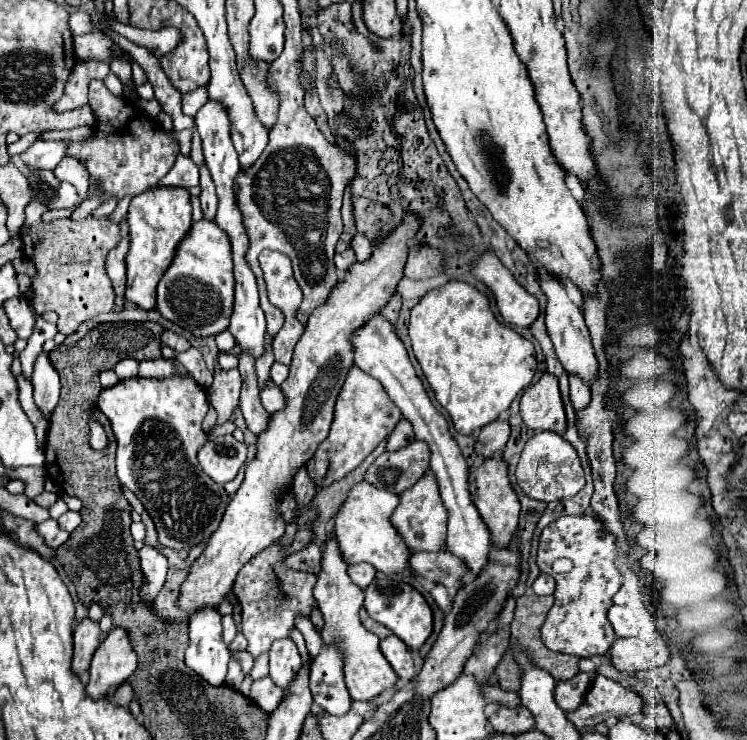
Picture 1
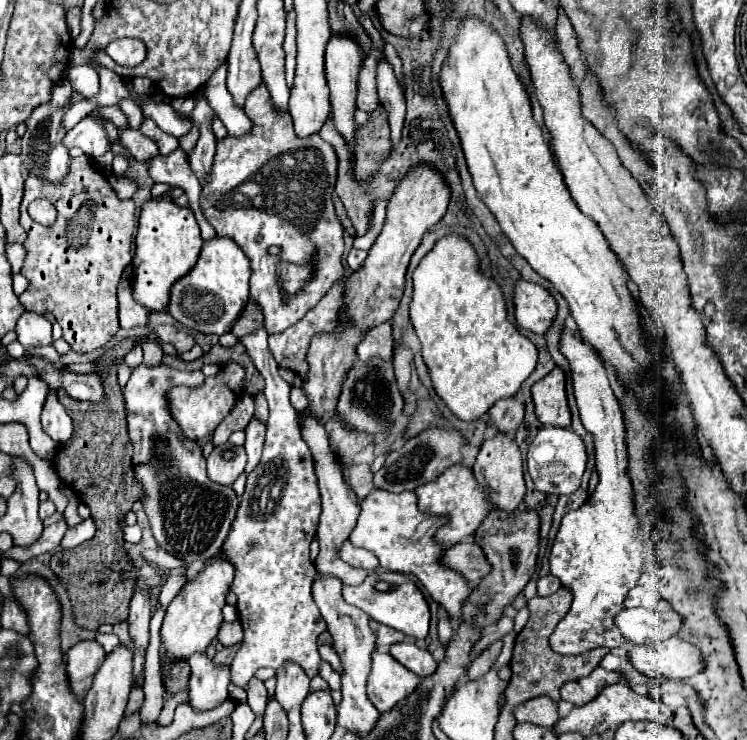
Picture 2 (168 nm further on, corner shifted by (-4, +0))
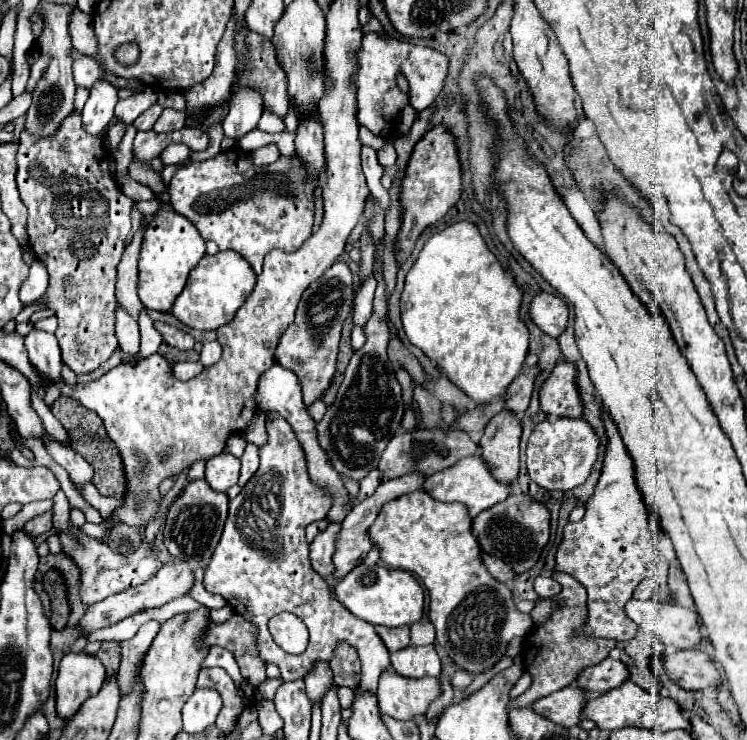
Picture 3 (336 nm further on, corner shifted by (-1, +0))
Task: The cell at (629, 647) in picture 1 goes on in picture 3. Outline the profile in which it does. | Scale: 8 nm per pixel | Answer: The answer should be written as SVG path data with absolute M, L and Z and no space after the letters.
M697 648L667 654L661 658L661 664L667 676L673 682L679 682L679 686L685 690L715 688L721 682L721 676L713 660Z

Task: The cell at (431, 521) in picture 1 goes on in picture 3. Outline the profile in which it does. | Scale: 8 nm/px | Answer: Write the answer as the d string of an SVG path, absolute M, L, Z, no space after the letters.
M477 454L463 458L461 462L457 462L457 466L451 466L449 470L443 470L441 474L433 474L433 478L425 480L423 490L439 502L461 502L461 504L465 504L469 508L469 518L475 518L479 512L491 508L493 504L505 500L511 494L511 486L497 482L489 474L481 456L477 456Z

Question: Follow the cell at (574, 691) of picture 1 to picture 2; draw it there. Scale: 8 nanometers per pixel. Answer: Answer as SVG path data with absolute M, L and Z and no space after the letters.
M598 666L592 674L564 684L560 688L560 696L562 696L562 700L568 700L568 702L580 706L580 704L586 704L592 698L596 698L600 694L600 690L604 690L606 686L620 682L620 678L622 678L620 672L610 672L610 670L604 670L602 666Z

